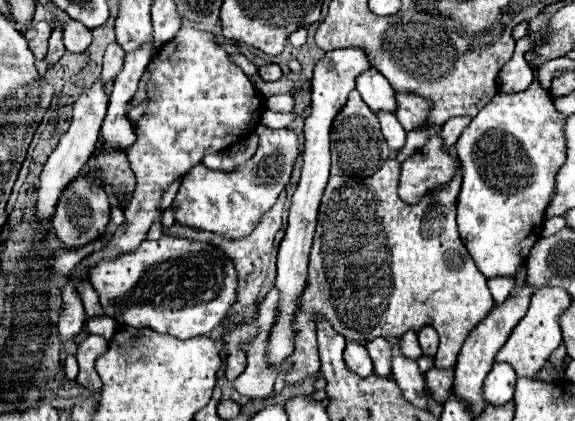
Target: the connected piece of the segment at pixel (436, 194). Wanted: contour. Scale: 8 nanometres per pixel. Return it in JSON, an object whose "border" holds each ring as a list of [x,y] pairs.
{"border":[[[356,90],[350,92],[348,104],[342,108],[340,116],[336,116],[330,140],[330,172],[348,176],[330,176],[320,202],[318,226],[308,262],[306,292],[304,298],[300,298],[300,310],[294,320],[296,350],[284,364],[266,368],[264,348],[276,312],[276,290],[272,288],[258,304],[254,320],[256,336],[244,346],[244,352],[248,352],[246,372],[234,382],[234,388],[246,398],[268,398],[274,380],[282,370],[290,370],[286,376],[288,384],[298,384],[320,370],[314,324],[320,316],[328,318],[344,338],[362,344],[376,336],[388,338],[390,334],[404,334],[410,328],[418,330],[420,326],[430,324],[440,334],[436,368],[450,370],[454,368],[468,334],[494,308],[486,284],[488,280],[476,268],[456,228],[456,200],[462,184],[460,168],[456,168],[456,174],[444,188],[424,194],[416,204],[400,200],[396,192],[400,162],[388,158],[388,144],[380,132],[380,124]]]}

